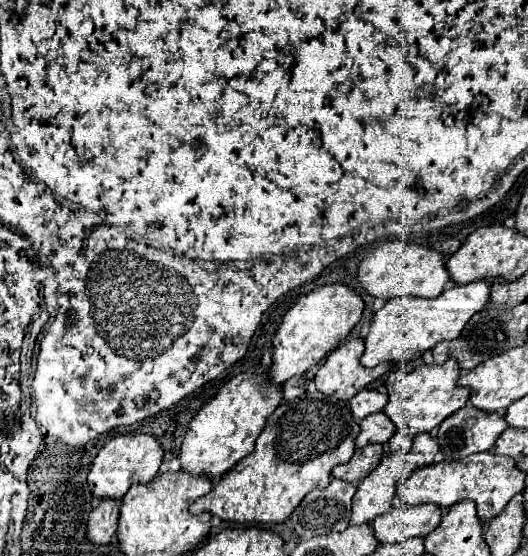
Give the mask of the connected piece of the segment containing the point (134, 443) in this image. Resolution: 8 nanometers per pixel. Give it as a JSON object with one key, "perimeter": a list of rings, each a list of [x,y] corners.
{"perimeter":[[[120,435],[110,439],[96,455],[88,473],[88,487],[98,499],[122,499],[136,483],[150,483],[162,465],[162,447],[152,435]]]}

